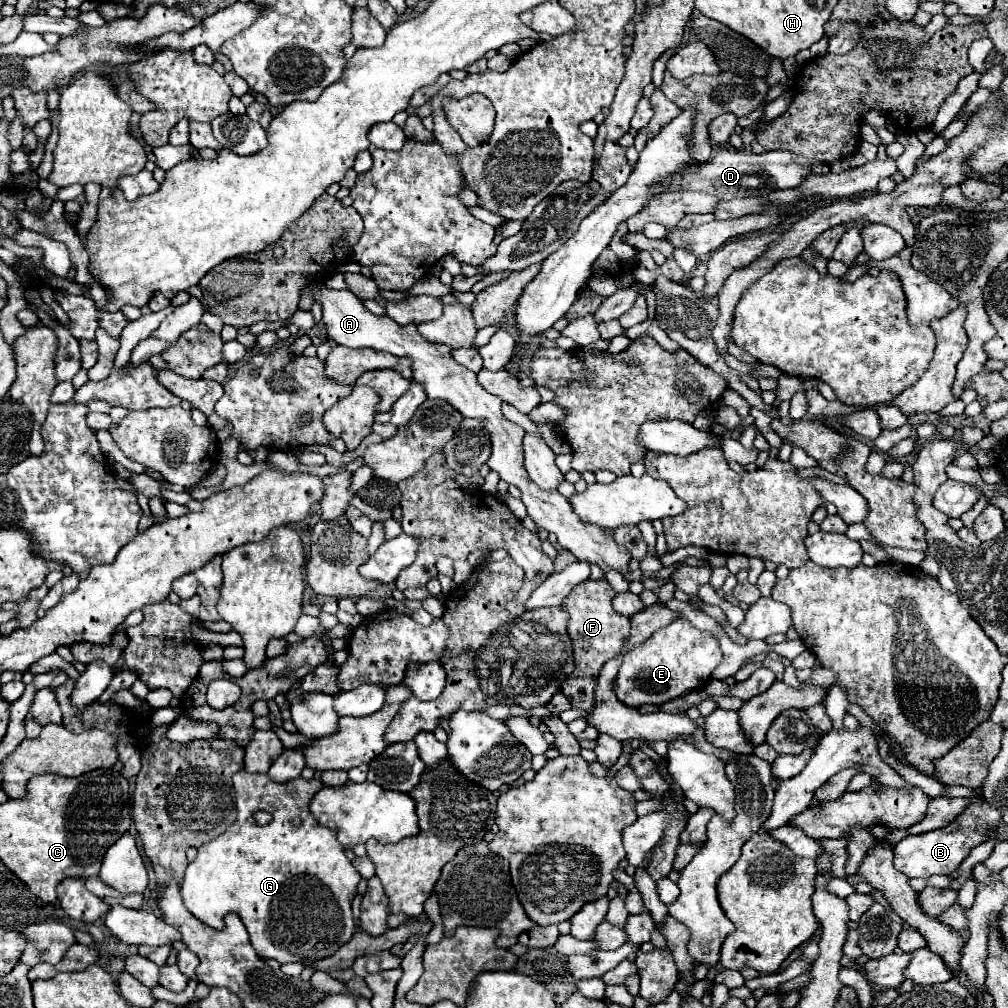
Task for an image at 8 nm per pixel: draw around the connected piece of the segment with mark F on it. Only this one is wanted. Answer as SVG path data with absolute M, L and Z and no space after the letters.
M586 579L584 583L578 583L564 599L562 607L568 611L568 635L572 639L574 649L574 671L568 675L568 679L562 683L562 693L568 697L574 709L588 711L594 707L594 689L596 689L596 677L602 669L602 665L608 659L614 659L624 643L624 637L630 633L630 619L624 615L618 615L612 609L614 589L606 579Z

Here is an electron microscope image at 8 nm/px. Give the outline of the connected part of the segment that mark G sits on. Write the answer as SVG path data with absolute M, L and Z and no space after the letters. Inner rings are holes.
M238 771L232 781L236 789L238 817L224 835L202 845L196 861L188 865L180 885L186 909L212 929L224 929L224 917L228 913L236 913L246 925L256 953L260 957L276 959L278 963L298 961L302 965L310 965L334 955L338 947L348 943L356 931L350 901L356 895L360 875L344 855L344 847L340 847L336 833L322 827L308 811L308 803L322 783L318 779L306 781L302 777L288 783L272 783L268 775L248 771ZM256 811L268 811L272 821L258 827L254 821ZM294 819L300 819L300 825L294 825Z

